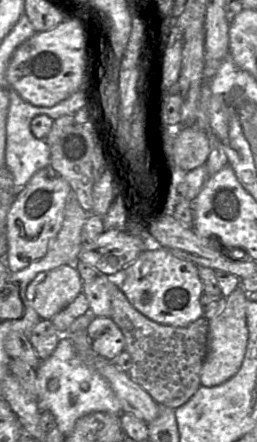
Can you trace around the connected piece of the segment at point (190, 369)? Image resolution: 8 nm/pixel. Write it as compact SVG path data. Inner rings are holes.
M109 283L109 292L111 318L121 329L125 350L131 356L129 377L159 405L176 409L185 404L201 386L200 372L208 351L209 320L200 317L185 327L160 324L135 309L114 283Z

